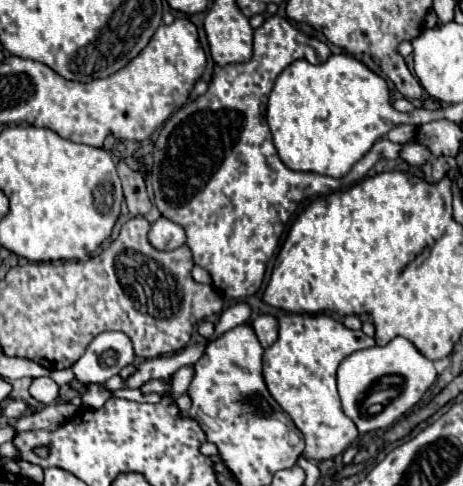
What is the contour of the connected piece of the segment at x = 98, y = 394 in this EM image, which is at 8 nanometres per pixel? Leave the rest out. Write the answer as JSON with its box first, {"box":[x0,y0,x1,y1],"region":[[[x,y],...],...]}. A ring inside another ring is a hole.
{"box":[81,384,111,408],"region":[[[85,384],[85,388],[87,390],[81,396],[85,408],[101,408],[111,398],[111,390],[107,390],[103,384]]]}

